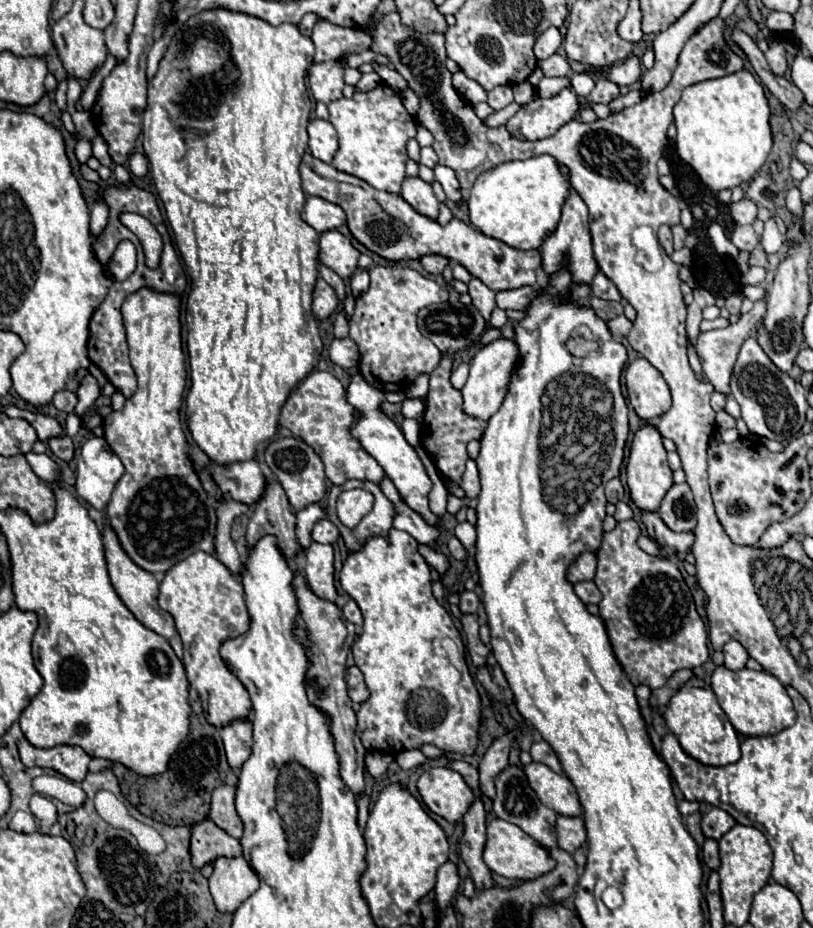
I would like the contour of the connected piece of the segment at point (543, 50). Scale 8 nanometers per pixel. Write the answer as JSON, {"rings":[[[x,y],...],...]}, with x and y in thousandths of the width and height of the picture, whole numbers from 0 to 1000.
{"rings":[[[675,30],[675,32],[670,32],[670,34],[661,41],[661,45],[658,45],[658,50],[656,50],[658,63],[661,63],[661,65],[670,65],[670,63],[675,63],[678,58],[683,58],[688,50],[690,50],[690,34],[688,34],[685,30]]]}

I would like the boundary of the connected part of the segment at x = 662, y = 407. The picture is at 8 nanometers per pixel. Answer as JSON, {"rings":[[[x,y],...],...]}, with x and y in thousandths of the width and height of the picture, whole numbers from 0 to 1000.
{"rings":[[[793,386],[774,390],[769,399],[769,414],[771,429],[786,450],[803,453],[823,442],[823,416],[818,414],[813,401],[808,401],[808,397],[803,397]]]}

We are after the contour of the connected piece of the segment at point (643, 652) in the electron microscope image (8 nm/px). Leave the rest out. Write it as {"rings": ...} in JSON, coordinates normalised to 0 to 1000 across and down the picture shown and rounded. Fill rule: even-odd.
{"rings":[[[781,560],[761,563],[756,567],[756,571],[744,573],[742,586],[734,595],[737,610],[734,610],[734,619],[732,619],[729,627],[734,629],[734,634],[742,640],[742,647],[737,651],[739,666],[744,670],[754,703],[756,703],[761,716],[766,718],[769,726],[774,728],[774,733],[781,739],[793,737],[798,741],[813,741],[825,731],[828,724],[833,724],[838,720],[852,722],[857,718],[865,718],[872,711],[872,696],[870,696],[872,688],[870,688],[870,677],[855,657],[852,642],[850,642],[835,612],[818,601],[793,597],[784,588],[786,575],[788,575],[788,569]]]}

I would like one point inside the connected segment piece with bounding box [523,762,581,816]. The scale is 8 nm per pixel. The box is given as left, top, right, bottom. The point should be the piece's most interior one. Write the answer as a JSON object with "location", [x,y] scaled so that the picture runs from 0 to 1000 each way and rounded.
{"location":[683,852]}

